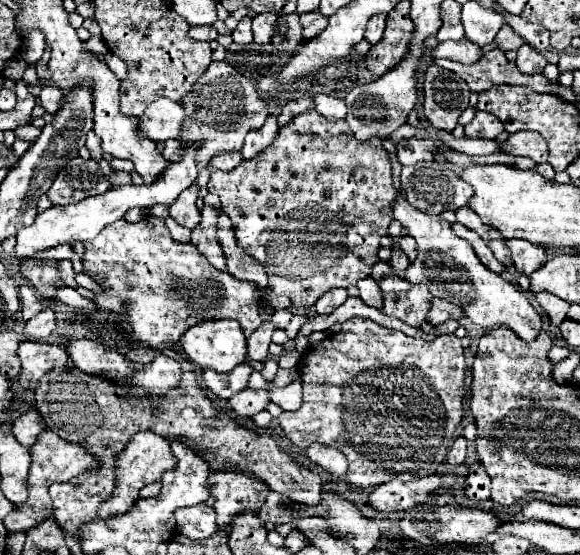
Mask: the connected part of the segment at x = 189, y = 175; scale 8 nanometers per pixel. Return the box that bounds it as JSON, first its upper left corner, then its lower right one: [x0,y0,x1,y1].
[16,141,202,257]

